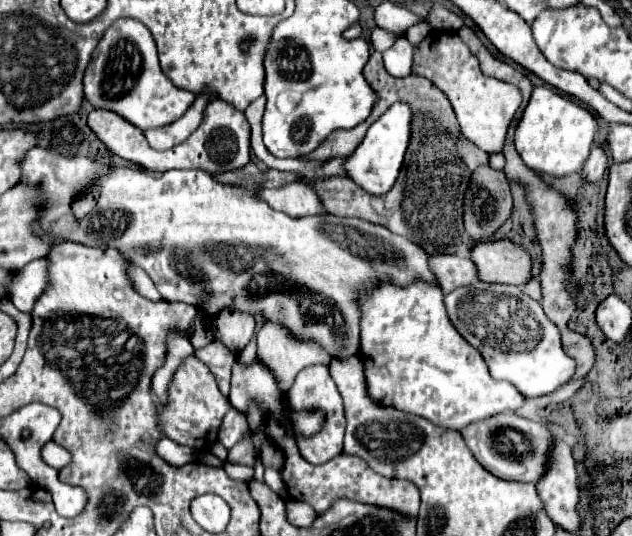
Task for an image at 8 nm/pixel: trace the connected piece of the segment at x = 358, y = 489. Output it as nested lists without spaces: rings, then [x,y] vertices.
[[[274,419],[266,425],[266,435],[270,437],[270,441],[278,441],[278,447],[284,447],[284,455],[286,455],[284,483],[290,489],[290,497],[312,505],[312,509],[316,513],[324,513],[326,509],[330,509],[330,505],[334,505],[334,501],[346,497],[350,501],[378,505],[384,509],[394,509],[394,513],[400,513],[402,517],[410,517],[410,519],[418,517],[420,493],[410,481],[380,477],[360,457],[350,457],[350,455],[338,455],[324,465],[310,465],[298,453],[298,447],[296,447],[296,441],[294,441],[290,429],[284,423],[280,423],[278,419]]]

